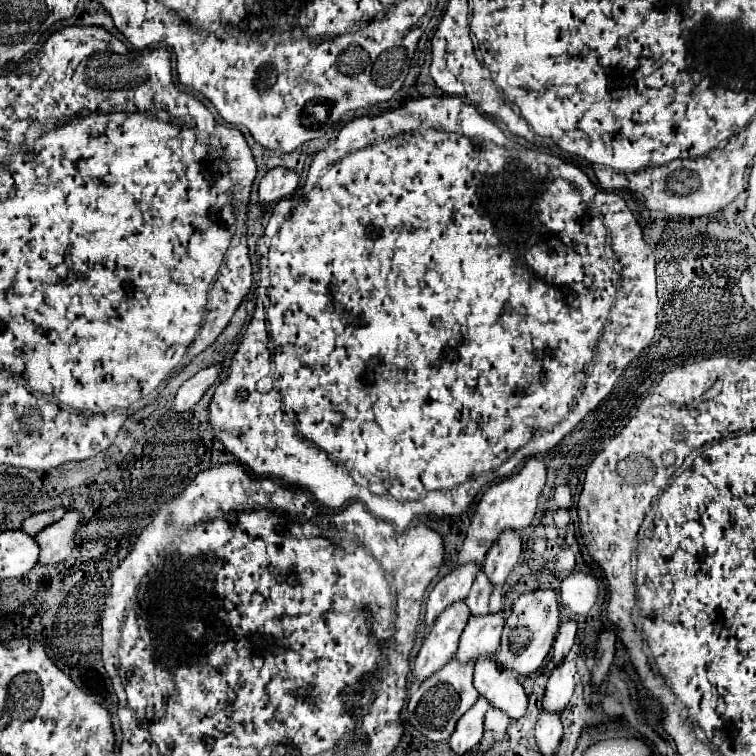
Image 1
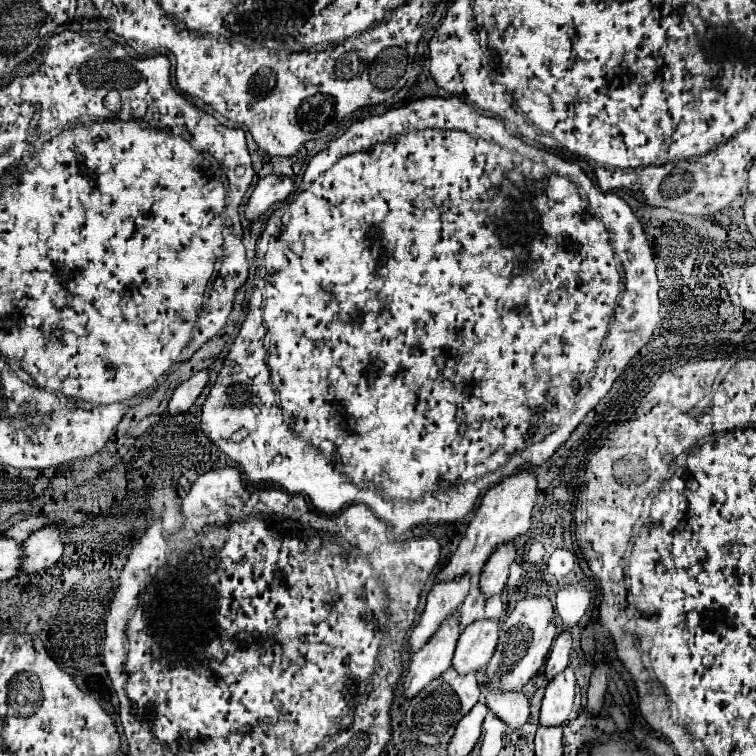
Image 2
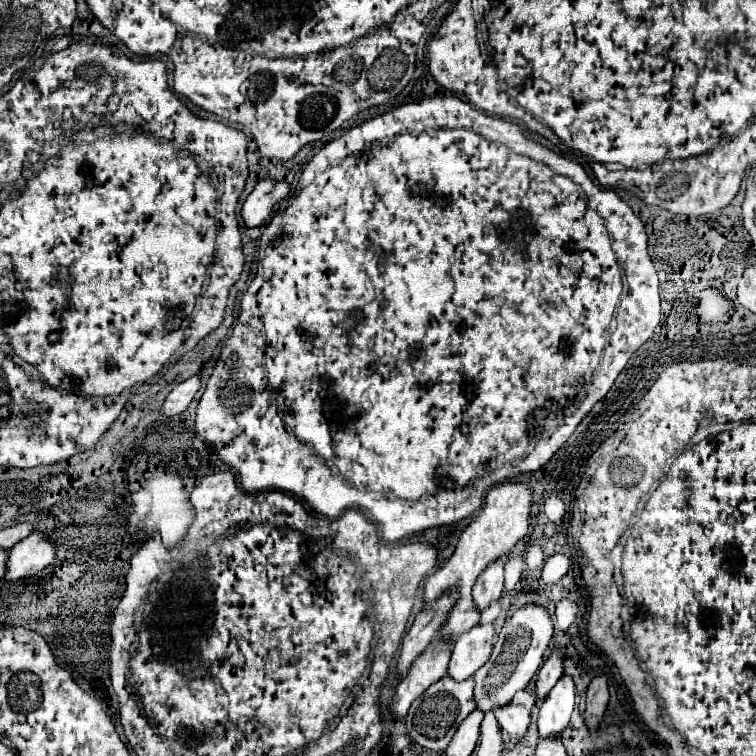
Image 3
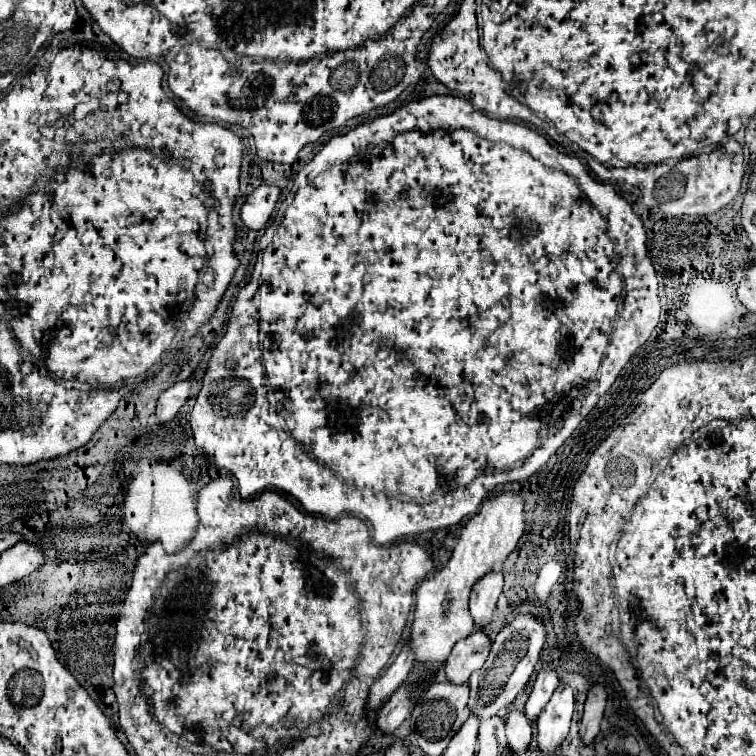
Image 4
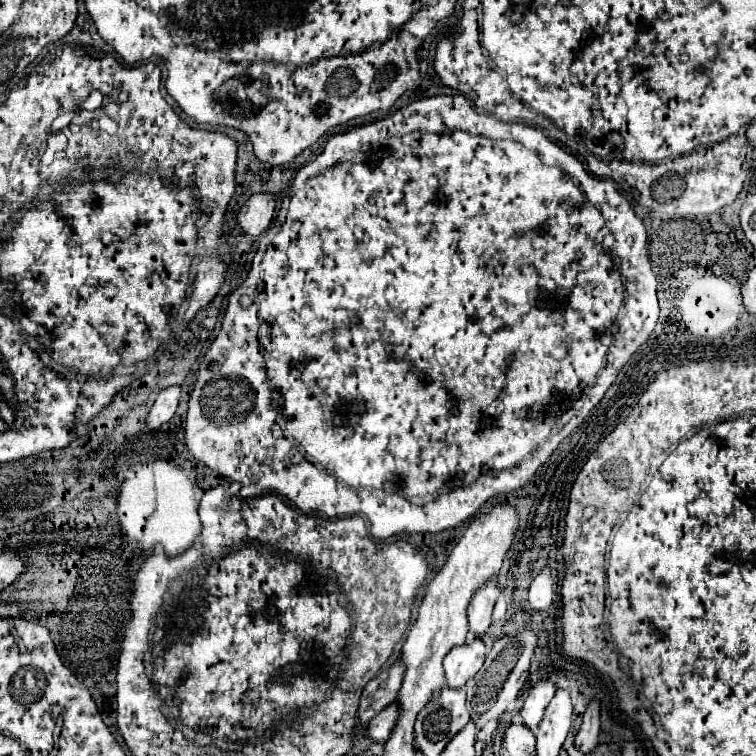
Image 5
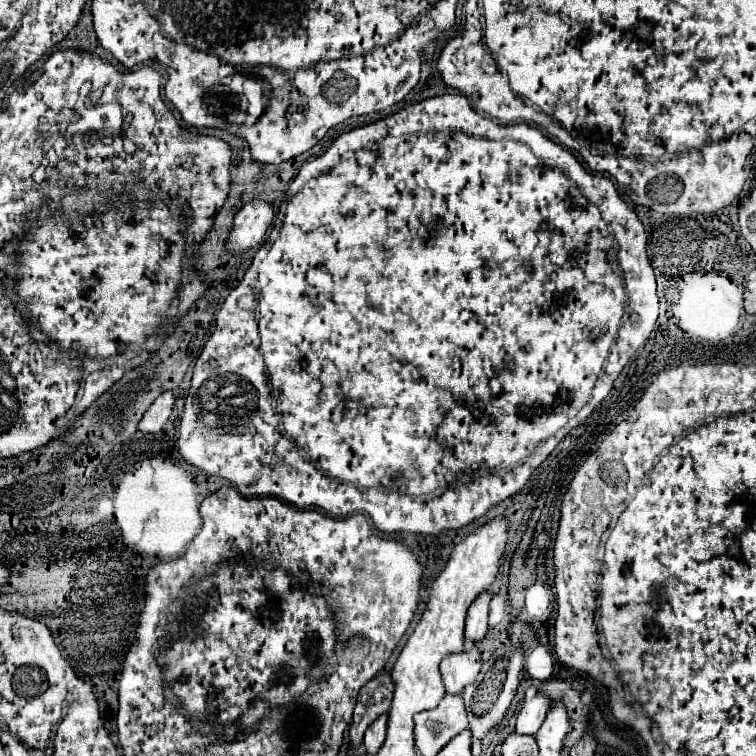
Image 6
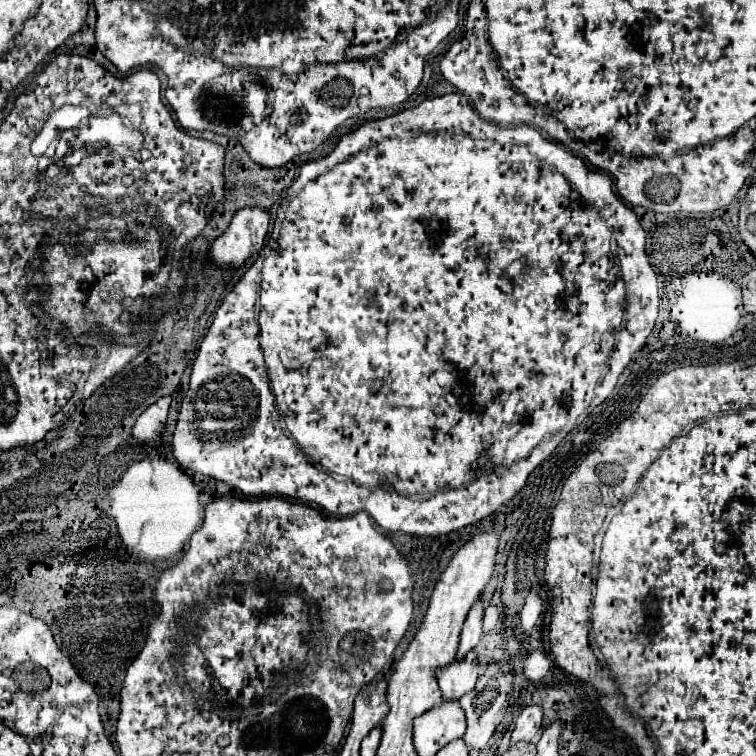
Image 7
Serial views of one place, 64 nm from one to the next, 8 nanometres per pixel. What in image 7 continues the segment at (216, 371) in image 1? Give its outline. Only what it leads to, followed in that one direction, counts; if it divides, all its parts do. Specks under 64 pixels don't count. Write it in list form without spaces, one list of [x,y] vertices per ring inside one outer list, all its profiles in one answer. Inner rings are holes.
[[[162,396],[152,406],[148,406],[144,410],[144,414],[138,418],[138,422],[136,422],[134,430],[132,430],[132,436],[138,438],[138,440],[158,438],[160,432],[162,432],[164,422],[166,422],[166,416],[168,416],[168,410],[170,410],[170,402],[172,402],[172,396]]]

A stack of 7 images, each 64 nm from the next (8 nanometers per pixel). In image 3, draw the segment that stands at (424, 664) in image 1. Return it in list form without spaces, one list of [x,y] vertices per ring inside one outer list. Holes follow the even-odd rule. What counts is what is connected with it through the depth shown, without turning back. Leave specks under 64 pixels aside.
[[[436,640],[430,644],[408,668],[406,676],[396,688],[396,696],[390,702],[390,712],[394,718],[404,718],[408,714],[410,704],[436,680],[446,676],[450,654],[454,642],[452,640]]]

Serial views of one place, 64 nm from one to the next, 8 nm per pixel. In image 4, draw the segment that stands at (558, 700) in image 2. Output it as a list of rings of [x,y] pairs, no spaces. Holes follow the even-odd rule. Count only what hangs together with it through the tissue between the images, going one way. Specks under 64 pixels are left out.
[[[560,684],[550,702],[538,716],[538,748],[540,752],[556,752],[564,742],[574,714],[574,694],[568,684]]]

